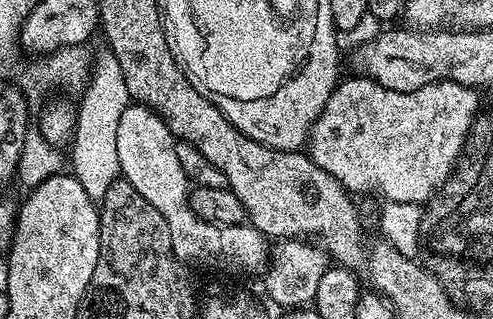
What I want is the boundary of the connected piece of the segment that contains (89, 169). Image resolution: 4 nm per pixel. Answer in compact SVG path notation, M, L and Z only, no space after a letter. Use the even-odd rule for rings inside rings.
M102 50L94 55L88 84L82 91L81 104L76 111L76 126L74 128L71 145L71 172L76 177L83 190L91 199L101 202L107 190L120 179L118 132L119 121L123 110L129 107L131 97L118 59L113 52Z

